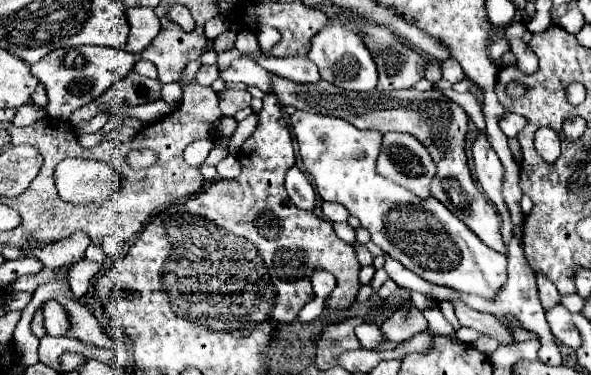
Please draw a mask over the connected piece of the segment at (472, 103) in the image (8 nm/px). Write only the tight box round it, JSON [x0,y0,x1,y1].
[437,88,485,132]

